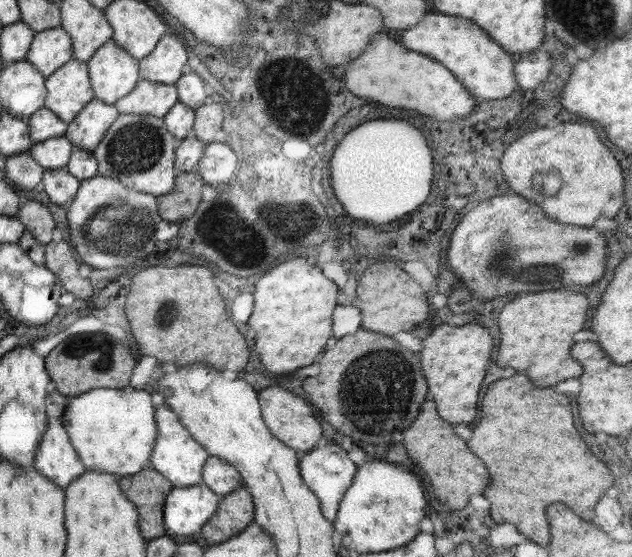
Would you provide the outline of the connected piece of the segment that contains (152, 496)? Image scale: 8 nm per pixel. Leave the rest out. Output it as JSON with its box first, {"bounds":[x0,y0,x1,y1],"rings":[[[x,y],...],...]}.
{"bounds":[118,468,172,540],"rings":[[[152,468],[118,478],[121,492],[136,506],[141,536],[153,540],[168,534],[162,520],[162,506],[172,484]]]}

